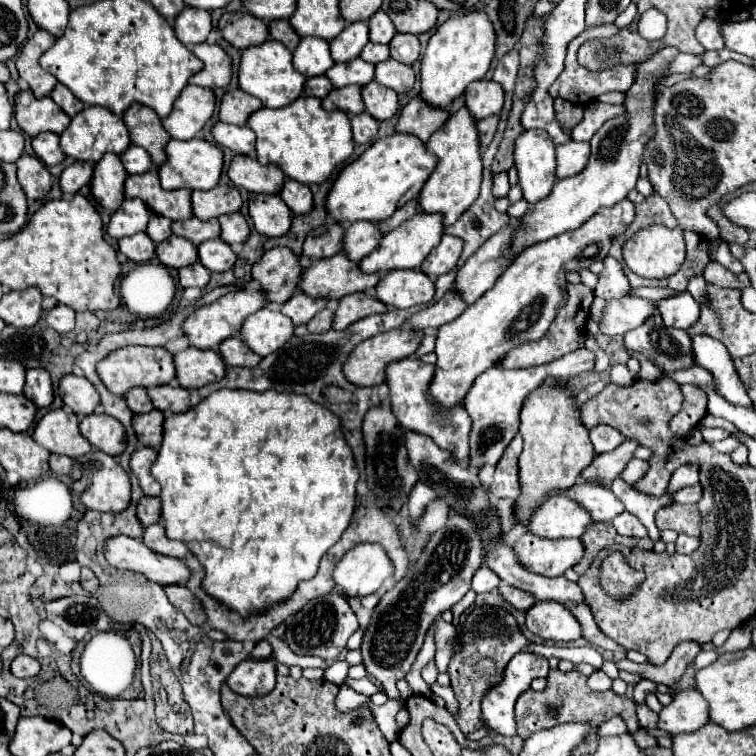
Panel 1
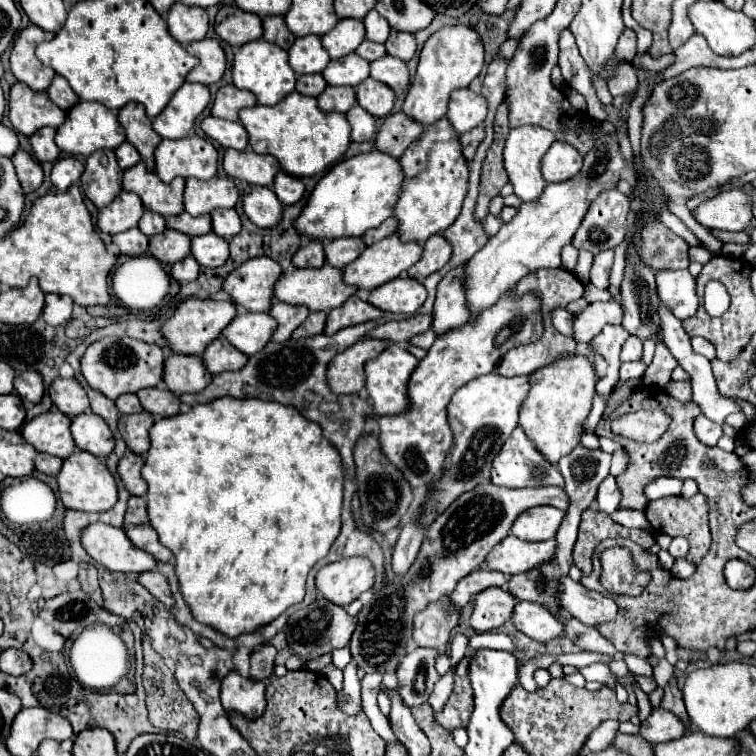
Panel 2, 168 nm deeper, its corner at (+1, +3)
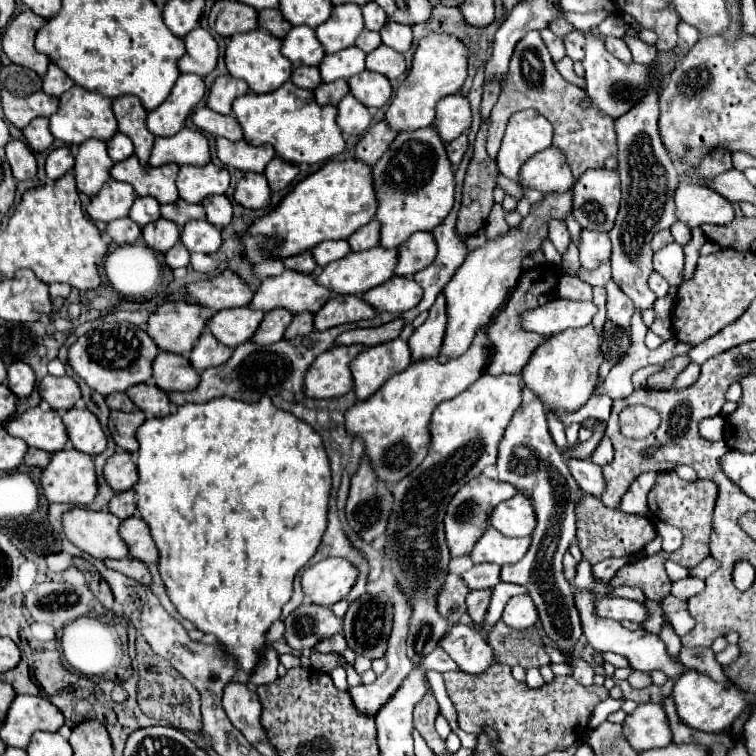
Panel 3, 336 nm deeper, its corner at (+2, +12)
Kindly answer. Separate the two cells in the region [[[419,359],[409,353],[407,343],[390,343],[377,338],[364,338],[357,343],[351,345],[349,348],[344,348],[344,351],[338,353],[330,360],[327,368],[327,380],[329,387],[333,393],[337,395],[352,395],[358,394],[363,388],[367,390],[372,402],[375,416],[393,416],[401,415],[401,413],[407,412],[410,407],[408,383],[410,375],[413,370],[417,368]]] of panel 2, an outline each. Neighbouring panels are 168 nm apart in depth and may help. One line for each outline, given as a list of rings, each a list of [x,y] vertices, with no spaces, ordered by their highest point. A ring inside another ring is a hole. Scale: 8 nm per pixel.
[[[364,338],[330,360],[327,380],[333,393],[337,395],[358,394],[365,388],[365,363],[387,348],[388,342],[377,338]]]
[[[390,343],[375,359],[365,363],[365,389],[369,394],[375,416],[401,415],[410,407],[408,383],[419,359],[409,353],[407,343]]]

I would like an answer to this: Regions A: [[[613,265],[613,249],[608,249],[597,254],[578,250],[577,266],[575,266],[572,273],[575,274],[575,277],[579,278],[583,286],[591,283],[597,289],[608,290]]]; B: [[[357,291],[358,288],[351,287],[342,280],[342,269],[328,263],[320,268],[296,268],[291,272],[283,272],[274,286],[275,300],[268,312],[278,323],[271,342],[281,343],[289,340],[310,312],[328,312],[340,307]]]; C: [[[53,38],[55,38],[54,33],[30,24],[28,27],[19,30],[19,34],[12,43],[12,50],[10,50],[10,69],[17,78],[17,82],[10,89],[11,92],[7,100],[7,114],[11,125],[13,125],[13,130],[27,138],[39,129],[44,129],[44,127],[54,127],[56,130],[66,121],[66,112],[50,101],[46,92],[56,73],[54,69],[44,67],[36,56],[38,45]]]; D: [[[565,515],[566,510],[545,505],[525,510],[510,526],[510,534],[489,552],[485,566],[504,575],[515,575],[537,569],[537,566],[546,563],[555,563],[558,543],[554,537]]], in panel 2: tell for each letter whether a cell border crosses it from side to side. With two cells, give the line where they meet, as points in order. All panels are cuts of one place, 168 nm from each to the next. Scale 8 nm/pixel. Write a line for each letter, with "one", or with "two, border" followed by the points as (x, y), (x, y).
A: two, border (594, 254), (589, 271), (590, 282)
B: two, border (275, 299), (279, 299), (284, 303), (302, 304), (310, 311)
C: two, border (17, 82), (22, 82), (39, 91), (45, 91)
D: two, border (510, 534), (530, 541), (553, 539)

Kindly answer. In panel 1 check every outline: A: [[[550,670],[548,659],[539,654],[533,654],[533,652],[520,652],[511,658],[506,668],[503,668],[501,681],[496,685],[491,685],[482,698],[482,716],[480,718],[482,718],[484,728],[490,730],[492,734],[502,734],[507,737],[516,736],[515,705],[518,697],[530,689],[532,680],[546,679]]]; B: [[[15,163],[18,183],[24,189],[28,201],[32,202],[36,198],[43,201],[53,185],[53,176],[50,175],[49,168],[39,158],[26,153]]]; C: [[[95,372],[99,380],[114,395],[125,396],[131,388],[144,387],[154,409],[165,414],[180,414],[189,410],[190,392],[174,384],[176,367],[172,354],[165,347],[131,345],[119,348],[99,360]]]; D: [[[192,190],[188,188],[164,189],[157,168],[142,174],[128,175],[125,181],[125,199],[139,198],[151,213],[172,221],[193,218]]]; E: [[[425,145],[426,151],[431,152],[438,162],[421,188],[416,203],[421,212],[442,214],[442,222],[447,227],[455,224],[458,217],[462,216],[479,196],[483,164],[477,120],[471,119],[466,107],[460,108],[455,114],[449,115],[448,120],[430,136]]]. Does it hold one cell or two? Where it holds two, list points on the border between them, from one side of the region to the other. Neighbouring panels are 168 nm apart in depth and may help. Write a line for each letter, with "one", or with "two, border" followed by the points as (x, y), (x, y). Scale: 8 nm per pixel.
A: one
B: one
C: two, border (173, 384), (156, 385), (146, 389)
D: one
E: one

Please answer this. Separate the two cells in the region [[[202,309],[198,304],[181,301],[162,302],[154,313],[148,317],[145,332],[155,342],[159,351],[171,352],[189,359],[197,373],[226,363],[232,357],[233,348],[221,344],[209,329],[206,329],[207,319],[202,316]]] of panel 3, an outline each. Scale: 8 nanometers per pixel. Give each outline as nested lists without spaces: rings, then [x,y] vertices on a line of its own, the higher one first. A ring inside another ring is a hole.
[[[181,301],[162,302],[148,317],[145,332],[155,342],[159,351],[171,352],[189,359],[207,319],[198,304]]]
[[[204,329],[199,336],[196,345],[189,353],[190,364],[194,367],[197,373],[203,370],[214,368],[226,363],[232,357],[233,348],[228,348],[221,344],[209,329]]]

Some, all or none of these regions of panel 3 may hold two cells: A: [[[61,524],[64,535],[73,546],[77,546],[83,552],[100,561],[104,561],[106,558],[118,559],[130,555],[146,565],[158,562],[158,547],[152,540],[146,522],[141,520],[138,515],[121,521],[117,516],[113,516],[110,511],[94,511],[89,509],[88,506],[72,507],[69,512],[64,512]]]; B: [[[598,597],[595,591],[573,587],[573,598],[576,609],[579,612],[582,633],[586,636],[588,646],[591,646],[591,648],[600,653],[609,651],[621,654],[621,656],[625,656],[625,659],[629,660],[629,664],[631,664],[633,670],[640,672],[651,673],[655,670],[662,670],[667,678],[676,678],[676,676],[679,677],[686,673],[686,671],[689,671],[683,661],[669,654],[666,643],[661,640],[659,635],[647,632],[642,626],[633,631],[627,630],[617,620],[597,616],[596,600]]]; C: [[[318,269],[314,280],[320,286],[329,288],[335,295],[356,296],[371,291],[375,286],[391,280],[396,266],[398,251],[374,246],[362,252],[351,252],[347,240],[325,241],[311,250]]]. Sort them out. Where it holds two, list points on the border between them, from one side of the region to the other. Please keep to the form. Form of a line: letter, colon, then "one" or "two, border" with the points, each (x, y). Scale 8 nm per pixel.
A: two, border (121, 521), (118, 532), (129, 554)
B: one
C: two, border (350, 252), (334, 261), (318, 268)

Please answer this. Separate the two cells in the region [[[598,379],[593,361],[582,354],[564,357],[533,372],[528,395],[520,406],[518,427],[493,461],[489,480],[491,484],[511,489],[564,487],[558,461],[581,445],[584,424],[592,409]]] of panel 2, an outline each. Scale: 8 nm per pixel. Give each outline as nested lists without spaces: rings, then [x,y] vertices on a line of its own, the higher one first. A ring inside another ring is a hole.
[[[570,355],[537,369],[530,376],[527,397],[520,406],[518,426],[533,442],[535,449],[549,464],[558,466],[558,461],[581,445],[584,424],[592,409],[596,383],[598,382],[593,361],[584,355]]]
[[[518,426],[507,442],[503,444],[501,451],[493,461],[490,480],[492,485],[511,489],[530,488],[541,486],[564,487],[564,480],[558,466],[549,464],[543,458],[538,449],[535,449],[533,442],[525,435],[524,429]]]

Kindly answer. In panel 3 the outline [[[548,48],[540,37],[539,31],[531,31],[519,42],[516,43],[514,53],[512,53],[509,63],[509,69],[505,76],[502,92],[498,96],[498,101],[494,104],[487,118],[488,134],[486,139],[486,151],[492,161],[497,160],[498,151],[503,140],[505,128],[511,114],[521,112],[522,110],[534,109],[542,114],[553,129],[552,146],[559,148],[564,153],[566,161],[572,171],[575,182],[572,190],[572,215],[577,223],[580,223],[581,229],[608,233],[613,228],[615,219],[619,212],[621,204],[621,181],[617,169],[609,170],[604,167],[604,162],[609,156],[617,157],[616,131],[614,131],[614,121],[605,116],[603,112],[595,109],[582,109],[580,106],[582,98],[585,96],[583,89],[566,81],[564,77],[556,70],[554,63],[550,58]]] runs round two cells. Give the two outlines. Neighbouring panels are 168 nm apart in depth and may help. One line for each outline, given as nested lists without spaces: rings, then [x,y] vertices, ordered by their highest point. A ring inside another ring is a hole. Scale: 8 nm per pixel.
[[[539,31],[528,32],[516,43],[508,72],[501,87],[502,92],[487,118],[486,151],[492,161],[497,160],[511,114],[534,109],[552,125],[551,145],[564,153],[570,171],[572,171],[574,179],[577,179],[588,168],[604,167],[604,162],[609,156],[617,157],[614,121],[605,116],[603,112],[595,109],[582,109],[580,104],[585,96],[583,89],[562,77],[556,70],[548,51]]]
[[[588,168],[575,179],[572,190],[572,215],[581,229],[608,233],[613,228],[621,204],[621,181],[617,169]]]

